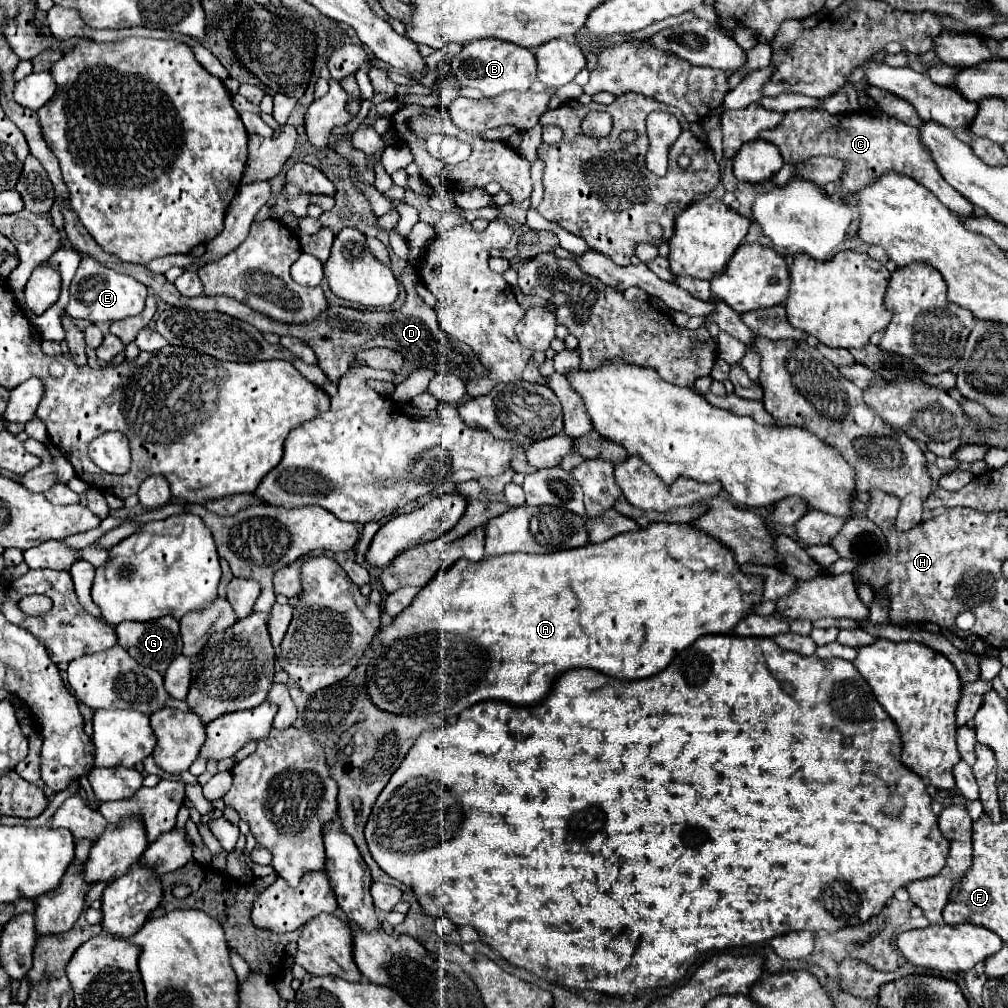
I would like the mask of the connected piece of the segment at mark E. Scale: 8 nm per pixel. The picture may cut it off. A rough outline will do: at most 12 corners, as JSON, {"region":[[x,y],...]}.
{"region":[[83,257],[65,309],[73,319],[141,313],[147,287]]}

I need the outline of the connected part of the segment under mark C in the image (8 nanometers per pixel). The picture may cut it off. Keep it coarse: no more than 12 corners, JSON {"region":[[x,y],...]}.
{"region":[[797,109],[763,141],[785,159],[847,161],[857,193],[895,171],[953,213],[971,203],[943,183],[921,133],[889,115]]}

